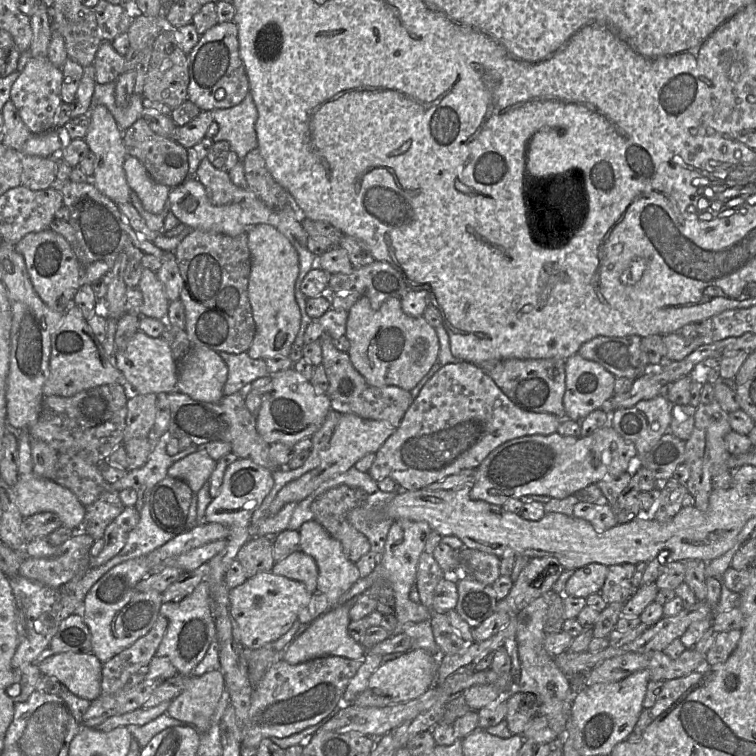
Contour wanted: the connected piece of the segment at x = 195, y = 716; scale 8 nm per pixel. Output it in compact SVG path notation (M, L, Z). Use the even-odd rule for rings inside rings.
M221 669L192 677L189 686L171 700L167 714L192 725L199 733L206 733L225 687Z

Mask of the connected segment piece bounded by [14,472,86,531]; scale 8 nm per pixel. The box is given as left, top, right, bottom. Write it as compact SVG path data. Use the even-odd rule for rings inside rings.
M33 472L18 475L14 489L22 517L52 512L59 517L62 526L74 531L81 529L86 513L85 506L69 489Z

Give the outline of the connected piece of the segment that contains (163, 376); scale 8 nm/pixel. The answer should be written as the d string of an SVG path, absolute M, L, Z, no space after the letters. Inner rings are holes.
M138 331L124 350L114 353L112 361L134 393L167 395L170 392L178 391L176 386L179 362L173 358L169 343L161 337L153 338Z

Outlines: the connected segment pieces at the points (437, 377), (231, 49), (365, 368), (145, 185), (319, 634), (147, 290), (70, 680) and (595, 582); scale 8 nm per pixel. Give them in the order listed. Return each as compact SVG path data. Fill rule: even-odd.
M466 361L449 363L441 367L440 370L437 371L423 386L417 397L407 409L400 425L396 427L394 433L388 437L384 444L375 453L375 460L373 461L368 473L376 482L389 477L395 480L402 490L418 490L425 488L436 481L442 480L449 475L458 473L461 470L472 468L476 469L493 450L512 439L536 434L549 435L557 432L560 424L561 419L554 414L547 412L529 412L518 407L502 392L493 379L478 365Z
M233 22L217 23L208 29L199 38L197 45L188 54L189 86L188 99L196 104L201 111L212 111L215 109L227 109L241 103L249 93L249 81L243 61L239 56L238 27ZM218 89L224 89L226 96L219 101L215 98Z
M362 296L348 311L345 336L350 343L348 354L353 366L368 384L376 387L397 386L411 391L434 365L440 349L436 329L423 316L412 317L404 313L400 299L396 297L386 299L375 310L370 299Z
M133 156L126 158L123 168L130 189L137 194L144 209L152 214L161 213L172 188L154 181L143 164Z
M354 598L344 605L337 605L331 608L328 612L318 617L305 632L288 645L283 652L282 658L290 664L300 664L323 656L340 656L363 661L367 650L348 633L348 625L351 622L349 611L353 602Z
M144 268L138 288L143 295L140 316L165 320L170 301L156 273Z
M46 653L37 660L42 675L56 677L72 693L90 701L101 694L102 664L93 653Z
M590 563L574 570L567 580L564 595L587 598L594 593L601 593L608 567L599 563Z

